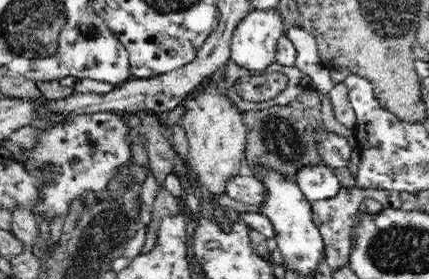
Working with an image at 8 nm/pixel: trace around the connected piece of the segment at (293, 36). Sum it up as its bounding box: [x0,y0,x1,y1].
[285,26,334,94]

